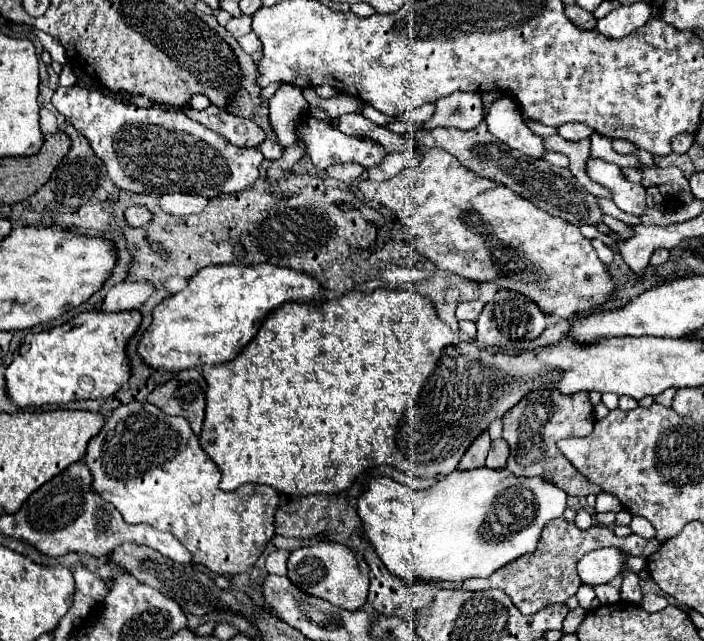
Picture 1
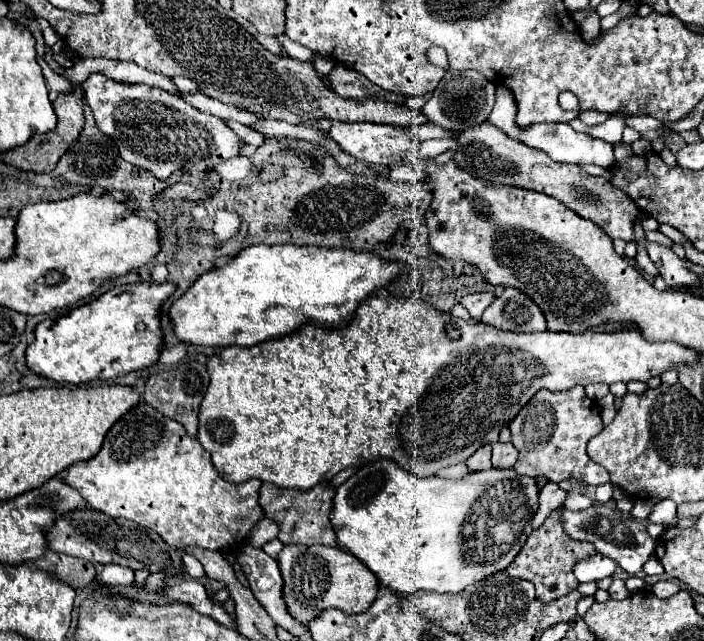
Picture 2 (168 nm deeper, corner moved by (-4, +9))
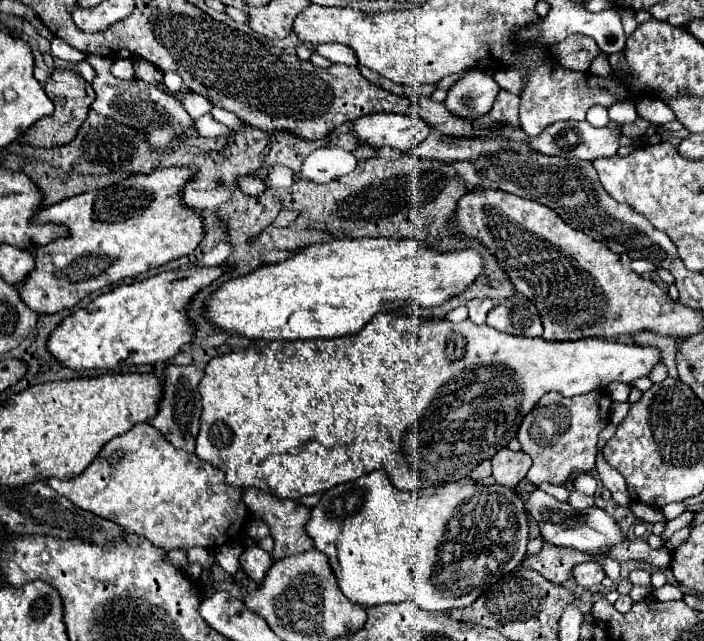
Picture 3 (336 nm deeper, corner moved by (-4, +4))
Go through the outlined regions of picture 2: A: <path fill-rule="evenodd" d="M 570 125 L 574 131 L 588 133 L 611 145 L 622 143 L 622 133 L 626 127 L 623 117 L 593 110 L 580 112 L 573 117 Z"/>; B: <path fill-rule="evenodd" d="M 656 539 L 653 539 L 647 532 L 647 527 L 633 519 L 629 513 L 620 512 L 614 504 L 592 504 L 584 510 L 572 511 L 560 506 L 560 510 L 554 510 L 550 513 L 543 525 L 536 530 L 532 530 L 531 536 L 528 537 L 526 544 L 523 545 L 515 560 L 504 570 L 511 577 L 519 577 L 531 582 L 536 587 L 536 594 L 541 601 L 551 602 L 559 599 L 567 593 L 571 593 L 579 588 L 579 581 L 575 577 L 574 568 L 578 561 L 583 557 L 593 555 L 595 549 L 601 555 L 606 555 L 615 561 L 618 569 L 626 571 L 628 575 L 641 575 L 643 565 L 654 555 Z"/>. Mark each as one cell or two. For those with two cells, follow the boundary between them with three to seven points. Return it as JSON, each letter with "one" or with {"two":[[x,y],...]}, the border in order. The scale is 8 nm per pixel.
{"A":{"two":[[577,116],[588,125],[600,123],[610,116]]},"B":{"two":[[559,511],[558,520],[562,525],[562,529],[576,540],[590,542],[595,548]]}}

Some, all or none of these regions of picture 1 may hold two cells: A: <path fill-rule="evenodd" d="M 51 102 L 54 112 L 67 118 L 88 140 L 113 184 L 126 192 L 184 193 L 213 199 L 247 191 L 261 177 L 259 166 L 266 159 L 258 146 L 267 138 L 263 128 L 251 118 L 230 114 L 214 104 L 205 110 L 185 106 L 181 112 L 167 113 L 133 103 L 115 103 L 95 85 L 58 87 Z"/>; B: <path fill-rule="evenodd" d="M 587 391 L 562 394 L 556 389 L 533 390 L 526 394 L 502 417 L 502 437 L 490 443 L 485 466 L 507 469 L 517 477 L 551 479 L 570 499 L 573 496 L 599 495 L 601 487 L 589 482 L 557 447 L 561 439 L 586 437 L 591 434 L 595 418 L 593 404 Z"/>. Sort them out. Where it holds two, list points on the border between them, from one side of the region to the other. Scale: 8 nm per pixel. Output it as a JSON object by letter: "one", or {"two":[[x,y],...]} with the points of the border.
{"A":{"two":[[183,110],[189,117],[220,133],[230,143],[237,146],[257,148]]},"B":{"two":[[502,436],[509,449],[508,458],[505,462],[506,468]]}}

